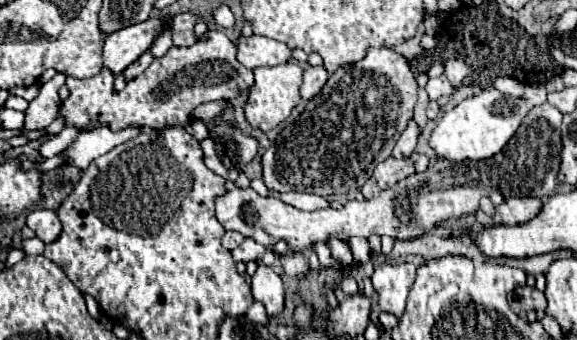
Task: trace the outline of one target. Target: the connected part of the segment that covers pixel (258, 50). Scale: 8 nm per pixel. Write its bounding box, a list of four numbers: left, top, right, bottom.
[236,35,292,69]

